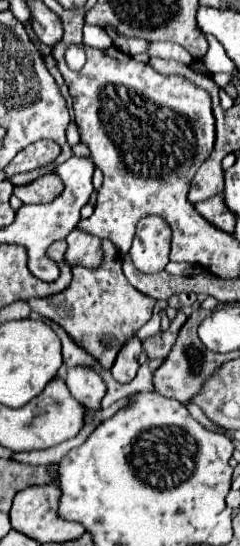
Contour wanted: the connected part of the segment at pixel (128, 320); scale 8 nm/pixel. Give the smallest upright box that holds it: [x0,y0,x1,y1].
[29,239,155,367]

